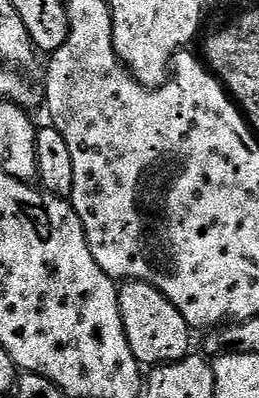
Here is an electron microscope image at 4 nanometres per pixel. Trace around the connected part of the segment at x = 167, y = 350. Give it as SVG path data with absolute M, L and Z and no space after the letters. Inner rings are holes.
M125 280L120 283L117 299L127 344L131 344L131 352L142 367L165 366L168 362L178 362L189 357L191 328L187 320L183 320L179 308L175 308L175 304L171 304L171 300L167 300L159 288L146 282Z

